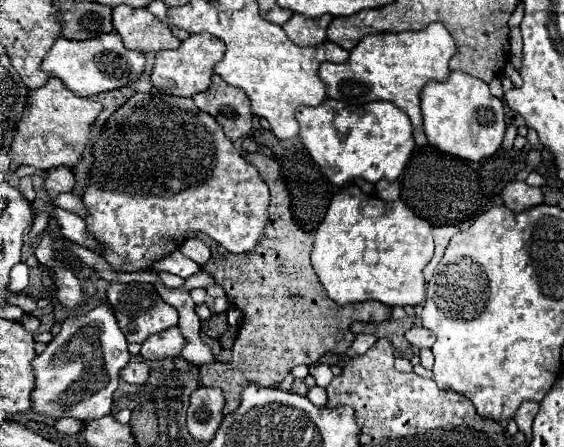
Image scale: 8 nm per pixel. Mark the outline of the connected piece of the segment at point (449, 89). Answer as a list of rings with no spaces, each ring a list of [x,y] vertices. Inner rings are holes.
[[[452,71],[446,83],[430,81],[422,89],[420,99],[424,131],[428,143],[434,145],[436,149],[468,161],[482,161],[500,149],[506,133],[504,105],[498,97],[490,93],[484,81],[462,71]]]

